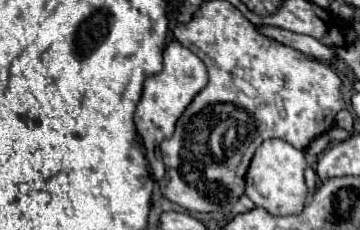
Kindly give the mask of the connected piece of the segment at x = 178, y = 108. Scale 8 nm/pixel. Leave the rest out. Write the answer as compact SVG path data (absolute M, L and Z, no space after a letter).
M176 41L170 43L164 49L164 67L162 67L162 71L152 75L152 77L146 77L142 99L140 99L140 103L136 107L136 113L134 113L134 123L138 135L144 141L146 159L148 159L152 177L156 181L160 181L164 177L164 173L166 173L162 153L160 153L160 143L174 133L174 125L176 125L178 117L184 113L184 109L194 99L194 95L206 83L208 83L206 65L192 51L188 51L186 47L180 47Z

